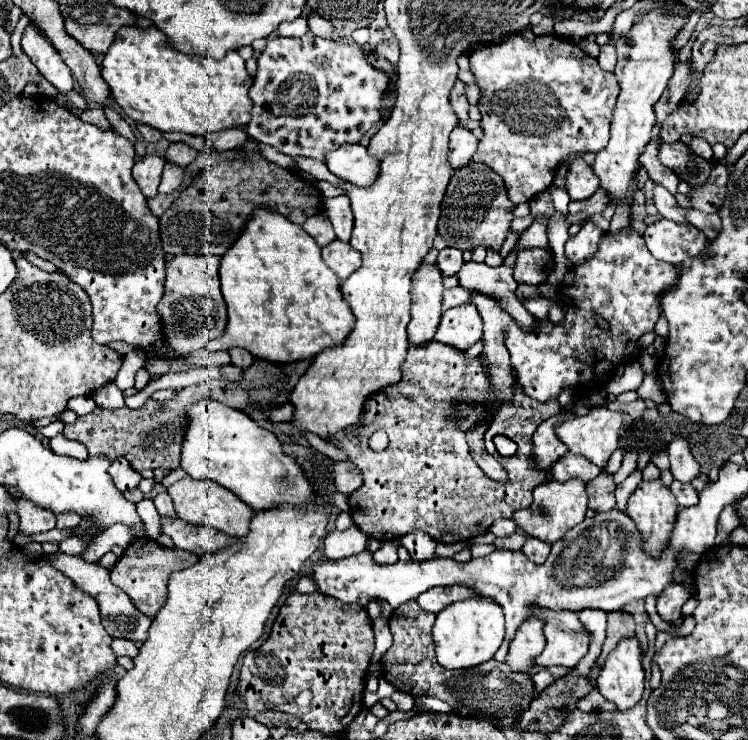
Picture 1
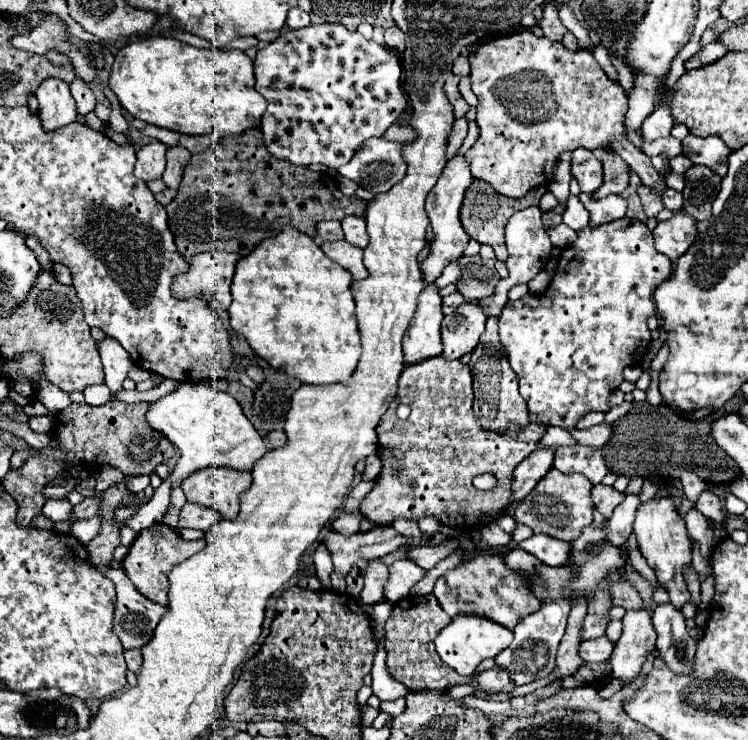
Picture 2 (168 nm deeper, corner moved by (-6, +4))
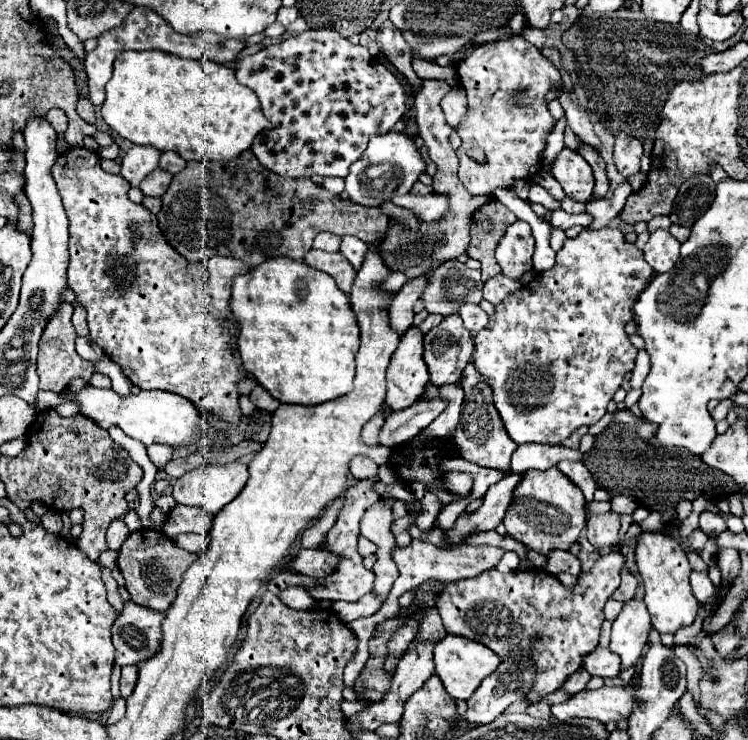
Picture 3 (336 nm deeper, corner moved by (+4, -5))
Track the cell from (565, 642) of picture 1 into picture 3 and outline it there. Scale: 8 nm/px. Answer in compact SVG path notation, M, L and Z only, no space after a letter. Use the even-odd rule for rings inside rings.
M597 647L595 651L587 653L581 663L583 669L589 671L589 675L599 675L599 677L617 677L621 673L621 659L611 653L609 649Z

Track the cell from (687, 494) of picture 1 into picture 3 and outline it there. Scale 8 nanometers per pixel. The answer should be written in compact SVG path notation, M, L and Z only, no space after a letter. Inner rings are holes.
M703 511L703 513L699 515L699 527L701 527L701 531L707 533L709 537L711 537L711 535L719 535L719 533L723 533L723 531L727 529L723 517L721 517L719 513L711 513L711 511Z

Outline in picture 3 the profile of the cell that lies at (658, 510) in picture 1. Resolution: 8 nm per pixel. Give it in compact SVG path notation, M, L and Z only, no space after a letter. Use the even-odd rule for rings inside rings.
M643 531L635 545L635 563L645 587L645 605L651 613L653 627L659 633L675 633L679 627L691 625L697 615L697 599L689 587L691 567L681 543L667 533Z

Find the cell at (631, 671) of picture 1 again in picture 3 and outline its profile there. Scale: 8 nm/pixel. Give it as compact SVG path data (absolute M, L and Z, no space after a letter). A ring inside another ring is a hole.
M643 599L627 601L619 617L613 621L609 649L621 657L621 667L629 669L637 663L647 645L651 617Z

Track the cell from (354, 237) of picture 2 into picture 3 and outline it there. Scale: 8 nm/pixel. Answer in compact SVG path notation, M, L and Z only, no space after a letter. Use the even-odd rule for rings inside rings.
M345 235L343 237L343 241L341 241L341 255L345 255L355 269L361 267L365 251L367 251L367 245L361 239L357 239L353 235Z

